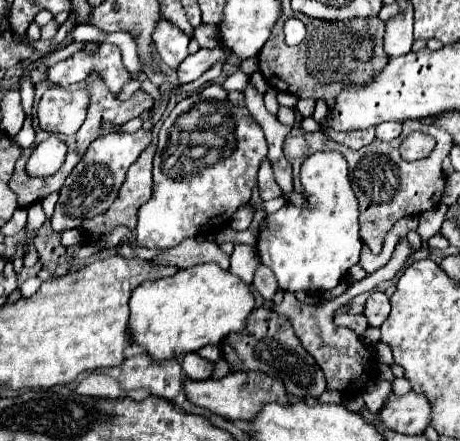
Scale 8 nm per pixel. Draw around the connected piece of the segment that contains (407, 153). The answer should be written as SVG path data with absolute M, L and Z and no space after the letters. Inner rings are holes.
M415 131L401 142L399 152L405 160L425 158L431 152L431 146L433 146L433 138L431 136L427 136L423 132Z

